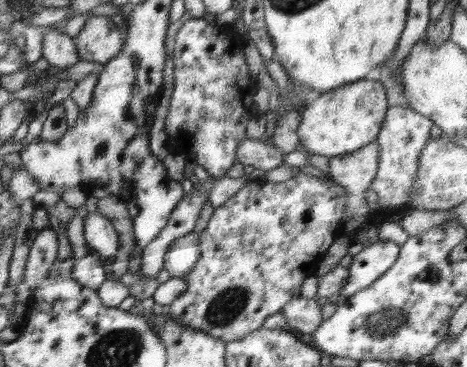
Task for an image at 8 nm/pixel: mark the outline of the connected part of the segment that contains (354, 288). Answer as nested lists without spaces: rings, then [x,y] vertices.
[[[393,241],[373,242],[352,258],[347,268],[349,276],[339,295],[349,298],[353,293],[371,286],[384,275],[399,256],[400,246]]]

